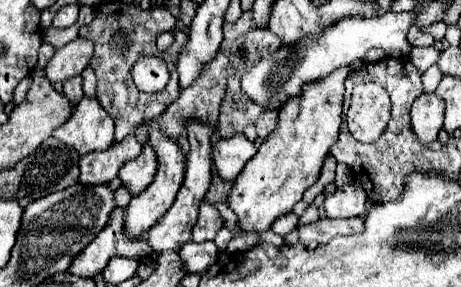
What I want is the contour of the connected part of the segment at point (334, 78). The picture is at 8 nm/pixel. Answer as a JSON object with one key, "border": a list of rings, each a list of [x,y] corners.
{"border":[[[340,67],[324,79],[306,83],[300,95],[288,97],[280,107],[274,133],[260,145],[258,153],[246,163],[232,185],[228,205],[240,217],[238,225],[242,231],[268,229],[278,217],[290,213],[292,207],[302,199],[304,191],[318,179],[330,147],[338,141],[344,79],[348,73],[348,67]]]}

